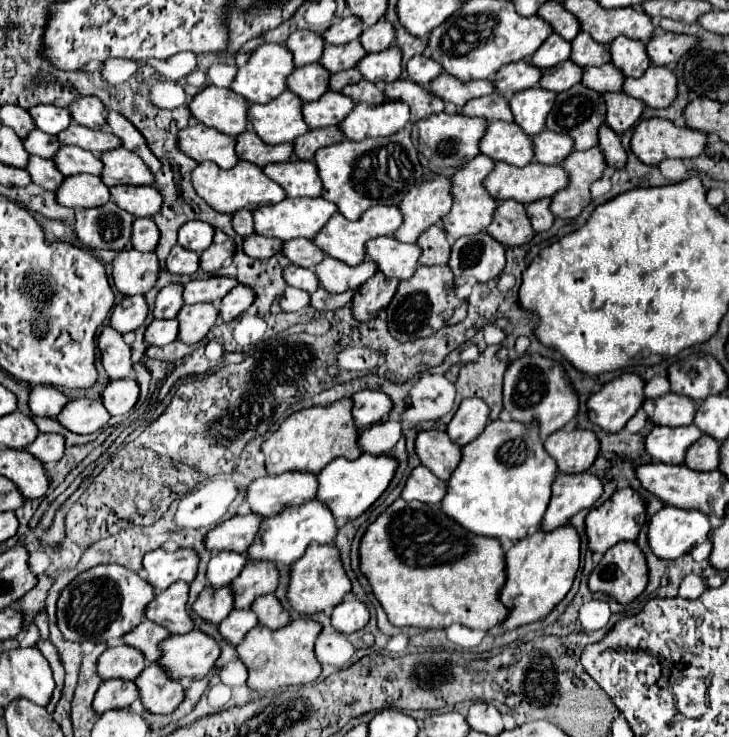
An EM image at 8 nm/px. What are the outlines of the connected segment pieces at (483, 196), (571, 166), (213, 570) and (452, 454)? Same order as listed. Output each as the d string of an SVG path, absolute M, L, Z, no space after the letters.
M478 154L476 158L472 158L472 162L468 162L464 168L460 168L452 180L452 194L454 194L454 206L448 212L448 216L444 218L444 230L448 232L448 236L452 236L454 240L458 240L460 236L468 236L468 234L476 234L484 228L490 226L494 212L498 208L498 200L492 198L488 194L488 190L484 188L484 180L486 176L494 170L494 160L488 158L486 154Z
M598 146L584 152L574 150L562 162L562 168L570 176L570 184L552 196L552 214L560 218L576 218L592 202L590 186L602 178L606 166L608 164Z
M232 552L214 554L212 560L208 562L208 570L206 570L210 588L218 590L222 586L228 586L232 582L232 578L236 578L240 574L244 564L246 564L246 558L242 554L232 554Z
M428 430L416 436L416 454L420 462L440 480L448 480L460 462L460 448L450 442L446 432Z

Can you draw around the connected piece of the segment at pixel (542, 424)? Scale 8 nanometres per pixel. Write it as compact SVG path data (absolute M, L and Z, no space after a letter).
M524 354L518 358L518 362L510 364L504 374L504 410L516 422L536 422L542 438L548 438L556 430L562 430L576 416L578 396L558 362L538 354Z

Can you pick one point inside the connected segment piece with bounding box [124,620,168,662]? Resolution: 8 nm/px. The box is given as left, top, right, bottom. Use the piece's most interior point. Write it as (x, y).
(146, 636)

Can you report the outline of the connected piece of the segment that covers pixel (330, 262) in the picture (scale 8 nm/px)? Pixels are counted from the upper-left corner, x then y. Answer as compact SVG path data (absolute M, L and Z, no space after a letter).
M326 256L316 266L316 272L318 272L320 284L326 290L338 294L338 292L346 292L346 290L358 290L368 278L372 278L372 274L378 272L378 268L376 268L376 262L372 262L370 258L366 258L358 266L348 266L342 260Z

